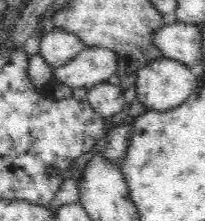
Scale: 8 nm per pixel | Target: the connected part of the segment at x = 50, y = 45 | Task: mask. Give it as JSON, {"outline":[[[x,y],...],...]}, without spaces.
{"outline":[[[48,28],[41,39],[39,55],[53,67],[61,67],[86,49],[85,43],[74,33]]]}

